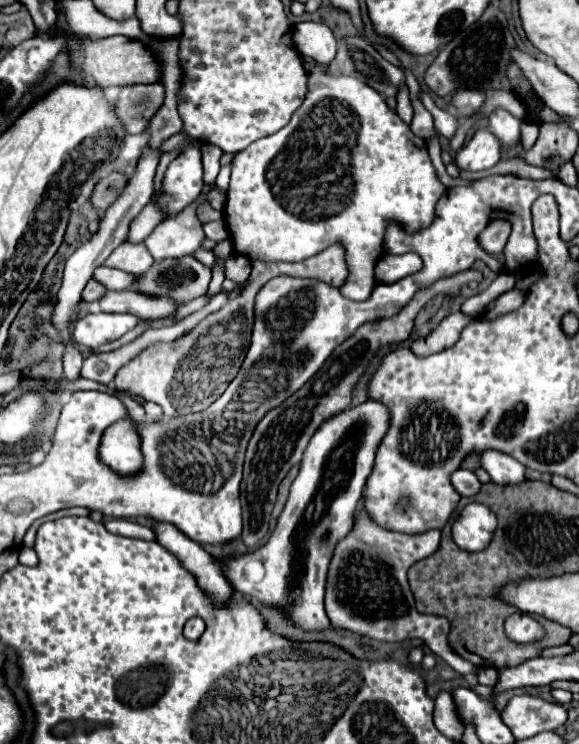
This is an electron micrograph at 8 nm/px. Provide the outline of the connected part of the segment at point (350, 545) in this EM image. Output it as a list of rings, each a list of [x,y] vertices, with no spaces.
[[[362,508],[354,520],[352,530],[334,548],[326,582],[326,614],[334,628],[350,630],[358,636],[380,642],[402,642],[408,638],[422,638],[434,654],[444,658],[458,674],[478,672],[478,667],[448,648],[450,624],[442,616],[424,616],[414,608],[414,598],[408,588],[408,568],[434,554],[440,544],[440,532],[428,530],[416,536],[380,528],[370,520]]]

